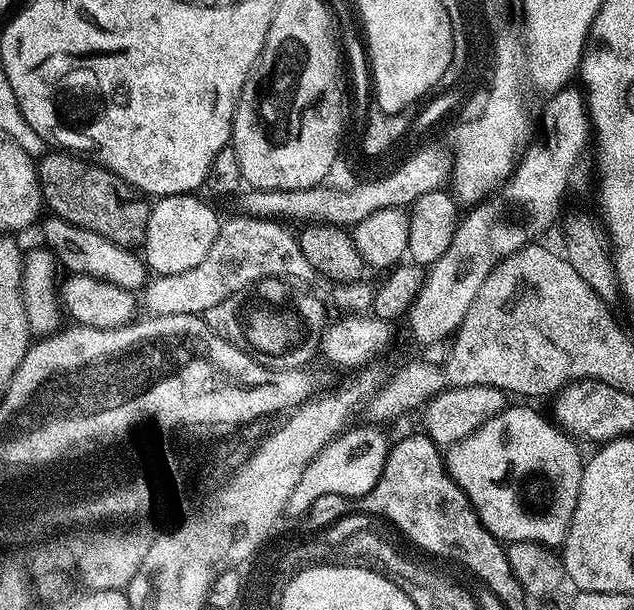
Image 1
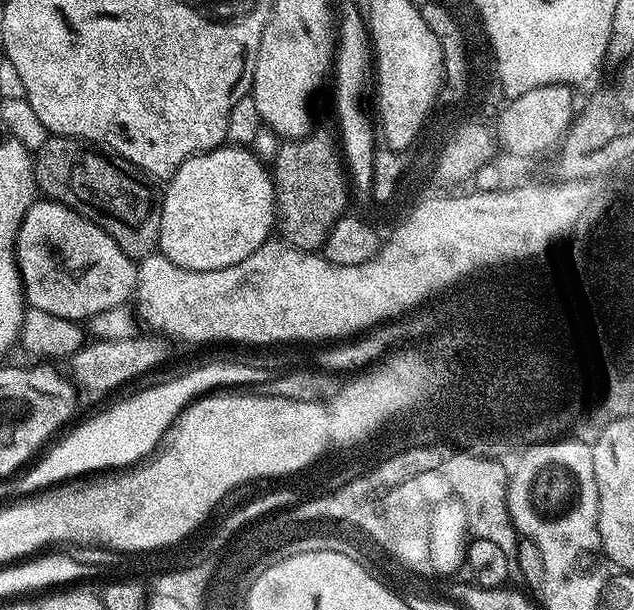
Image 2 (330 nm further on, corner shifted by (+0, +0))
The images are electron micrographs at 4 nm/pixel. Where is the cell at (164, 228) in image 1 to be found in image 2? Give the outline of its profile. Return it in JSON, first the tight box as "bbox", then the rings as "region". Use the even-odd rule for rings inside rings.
{"bbox":[159,146,276,272],"region":[[[221,146],[215,148],[212,152],[202,152],[198,156],[191,156],[185,164],[180,165],[176,169],[176,173],[167,181],[168,189],[163,189],[162,203],[160,205],[160,213],[162,214],[162,222],[160,223],[160,246],[159,251],[170,262],[174,262],[178,266],[182,266],[191,272],[205,272],[206,270],[218,270],[225,268],[231,264],[237,264],[246,259],[250,254],[254,254],[254,250],[258,250],[258,246],[262,246],[270,239],[274,232],[276,223],[276,188],[272,184],[272,173],[263,164],[258,157],[244,146]]]}

